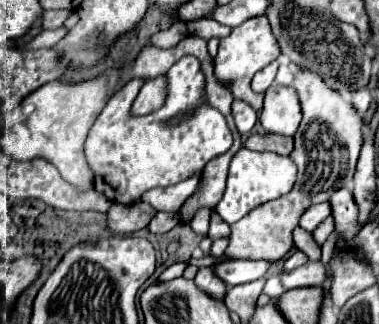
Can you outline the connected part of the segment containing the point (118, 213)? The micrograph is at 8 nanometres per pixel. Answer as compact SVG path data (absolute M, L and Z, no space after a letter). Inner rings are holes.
M112 203L112 207L108 209L108 227L122 235L134 233L146 229L154 215L156 211L148 203L132 203L132 205Z

